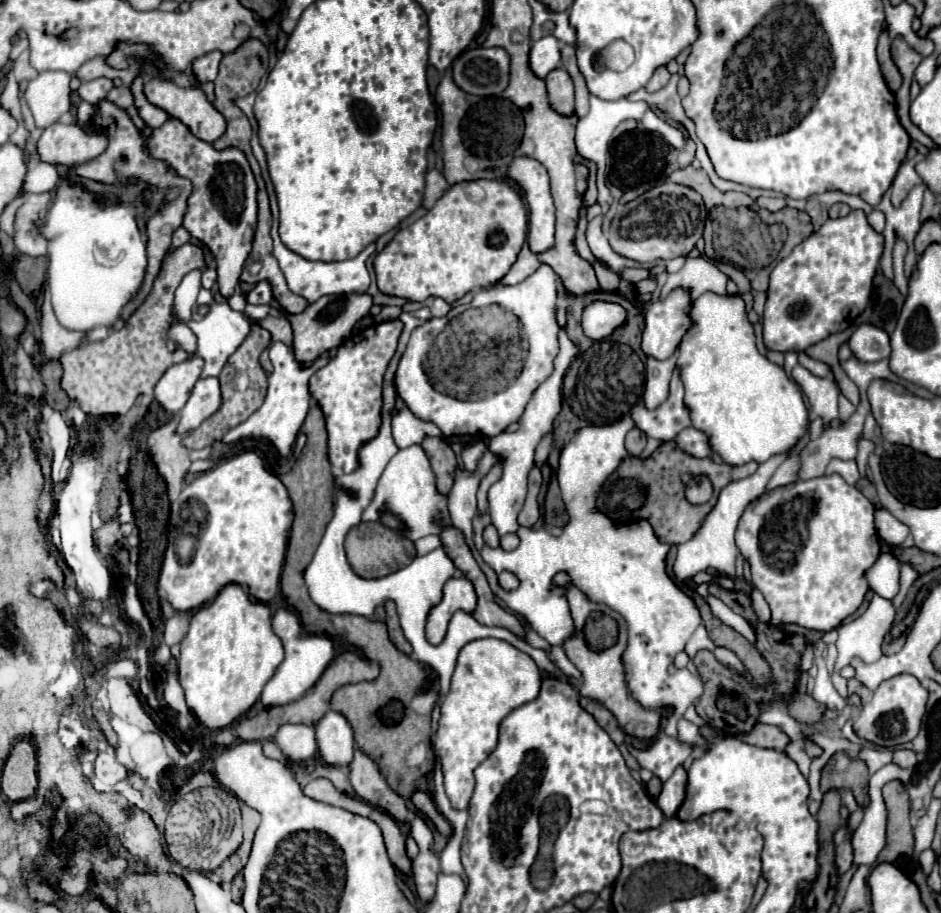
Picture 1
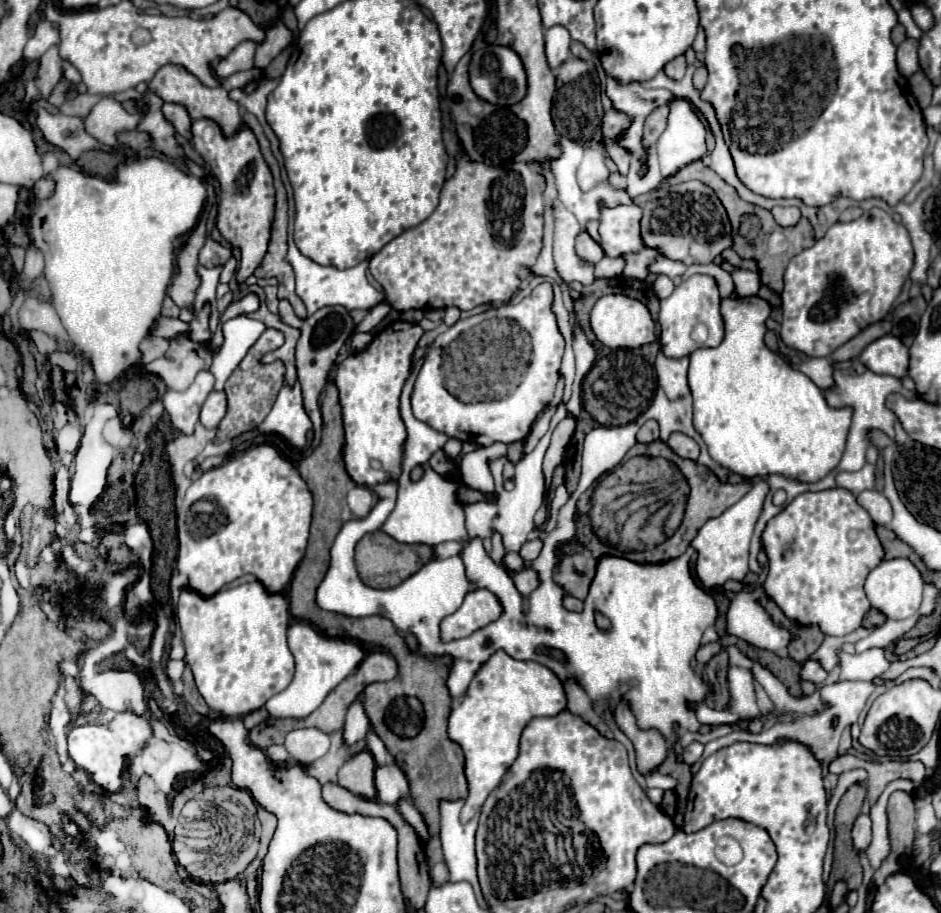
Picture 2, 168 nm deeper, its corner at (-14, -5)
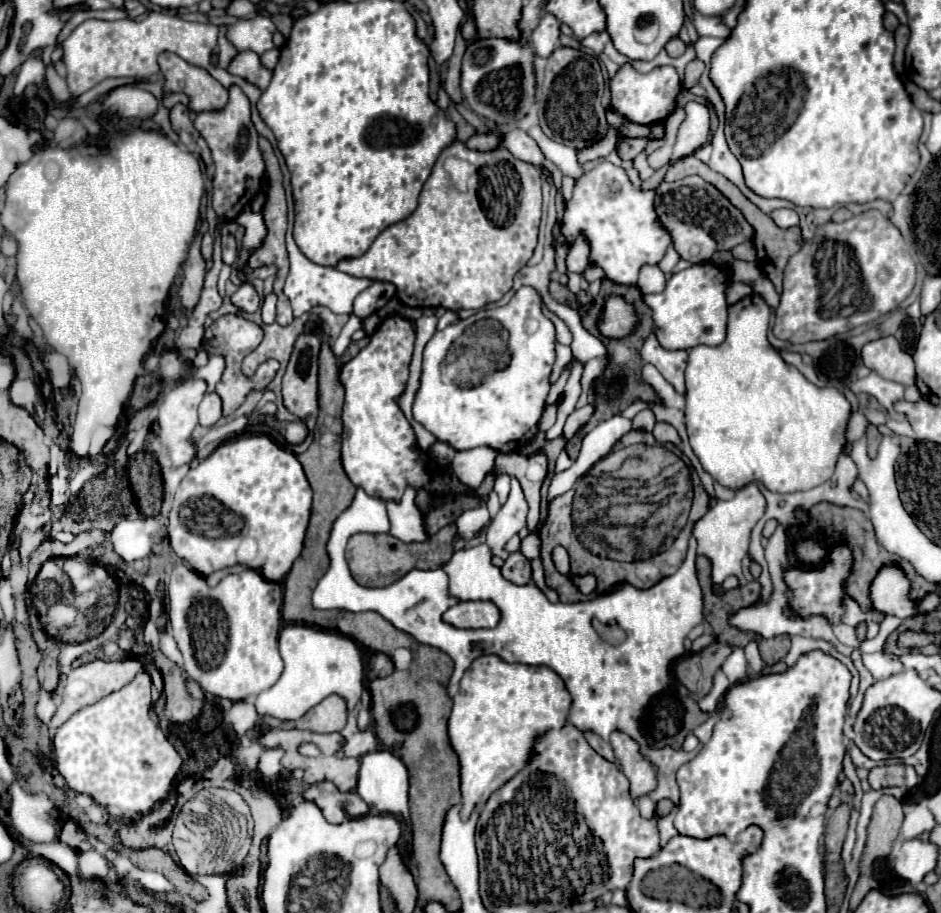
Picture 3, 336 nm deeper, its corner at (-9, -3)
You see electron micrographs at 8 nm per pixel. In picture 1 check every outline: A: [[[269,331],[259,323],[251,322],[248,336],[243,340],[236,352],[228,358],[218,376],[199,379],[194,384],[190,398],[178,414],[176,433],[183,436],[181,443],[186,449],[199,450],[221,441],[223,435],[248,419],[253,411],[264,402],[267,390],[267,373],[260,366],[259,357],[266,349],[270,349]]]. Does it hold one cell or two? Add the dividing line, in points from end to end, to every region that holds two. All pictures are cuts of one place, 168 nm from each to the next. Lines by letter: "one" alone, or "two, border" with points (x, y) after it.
A: two, border (217, 376), (221, 396), (220, 406), (195, 429), (188, 431), (183, 436)

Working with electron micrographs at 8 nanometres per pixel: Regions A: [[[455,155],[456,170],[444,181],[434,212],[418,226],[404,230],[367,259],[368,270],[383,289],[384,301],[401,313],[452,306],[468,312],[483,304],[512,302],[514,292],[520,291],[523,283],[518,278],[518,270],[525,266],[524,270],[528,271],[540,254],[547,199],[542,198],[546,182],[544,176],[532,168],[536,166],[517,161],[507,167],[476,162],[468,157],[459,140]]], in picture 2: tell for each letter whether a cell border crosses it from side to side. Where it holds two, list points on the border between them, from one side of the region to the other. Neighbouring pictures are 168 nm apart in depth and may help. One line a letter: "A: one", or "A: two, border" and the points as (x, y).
A: one

